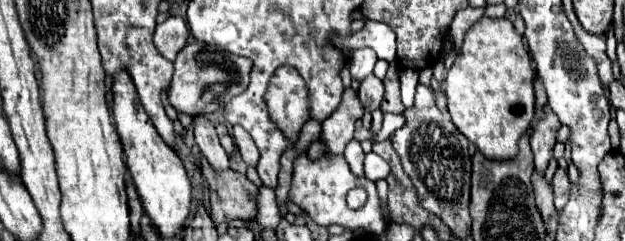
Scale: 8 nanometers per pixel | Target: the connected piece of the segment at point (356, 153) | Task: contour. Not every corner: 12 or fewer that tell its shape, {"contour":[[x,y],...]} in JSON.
{"contour":[[351,140],[344,157],[356,176],[364,174],[365,154],[361,144]]}

